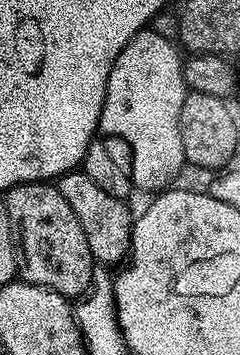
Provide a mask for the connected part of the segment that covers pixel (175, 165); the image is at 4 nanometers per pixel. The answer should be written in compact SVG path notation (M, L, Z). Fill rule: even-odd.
M153 27L140 29L131 39L131 43L127 43L127 47L123 47L123 51L115 59L111 67L111 75L107 79L107 91L101 108L99 129L104 136L123 139L127 147L131 147L133 183L138 190L161 191L172 186L183 164L179 115L183 111L183 99L187 86L183 57L177 54L178 46L174 45L163 34L156 33Z

